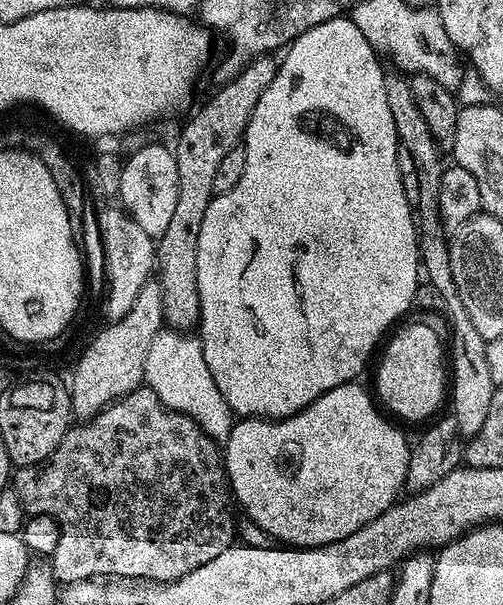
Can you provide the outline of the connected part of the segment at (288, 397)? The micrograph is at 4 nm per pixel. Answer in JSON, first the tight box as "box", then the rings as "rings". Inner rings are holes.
{"box":[197,16,421,420],"rings":[[[340,16],[325,20],[325,24],[317,24],[317,28],[309,28],[309,32],[297,36],[291,41],[291,45],[286,47],[283,56],[283,62],[281,58],[269,88],[265,88],[265,92],[261,92],[261,100],[257,100],[257,108],[253,108],[253,116],[249,120],[246,132],[243,134],[241,145],[245,152],[245,173],[242,174],[241,180],[237,180],[235,187],[229,188],[229,192],[216,194],[212,198],[209,208],[205,208],[205,220],[201,220],[201,236],[197,236],[197,292],[201,296],[201,316],[197,327],[197,337],[203,344],[205,364],[209,364],[209,372],[213,376],[213,380],[217,380],[217,388],[221,392],[221,396],[225,396],[225,404],[229,404],[232,415],[239,418],[269,418],[272,420],[288,418],[297,412],[301,412],[309,404],[313,404],[313,400],[317,400],[317,396],[325,396],[325,392],[329,392],[341,384],[356,381],[360,377],[358,374],[366,368],[367,361],[370,360],[371,353],[375,350],[375,345],[377,345],[377,350],[384,335],[400,321],[398,318],[406,310],[410,311],[412,309],[411,301],[413,300],[414,290],[421,283],[417,219],[409,200],[405,200],[405,188],[401,188],[401,174],[397,166],[397,152],[400,146],[399,133],[393,124],[393,112],[389,112],[389,96],[385,96],[387,74],[385,69],[383,70],[382,64],[379,63],[381,61],[380,55],[369,44],[369,40],[365,40],[365,36],[361,36],[361,28],[357,28],[357,24],[353,24],[350,17]],[[303,110],[331,110],[331,114],[339,114],[339,118],[343,118],[343,122],[347,122],[347,126],[351,126],[351,130],[355,130],[355,138],[359,138],[359,146],[355,146],[355,150],[351,150],[351,154],[339,154],[339,150],[331,150],[331,146],[323,146],[323,142],[315,142],[315,138],[307,138],[307,134],[299,134],[299,126],[295,126],[295,118],[299,118],[299,114],[303,114]]]}

